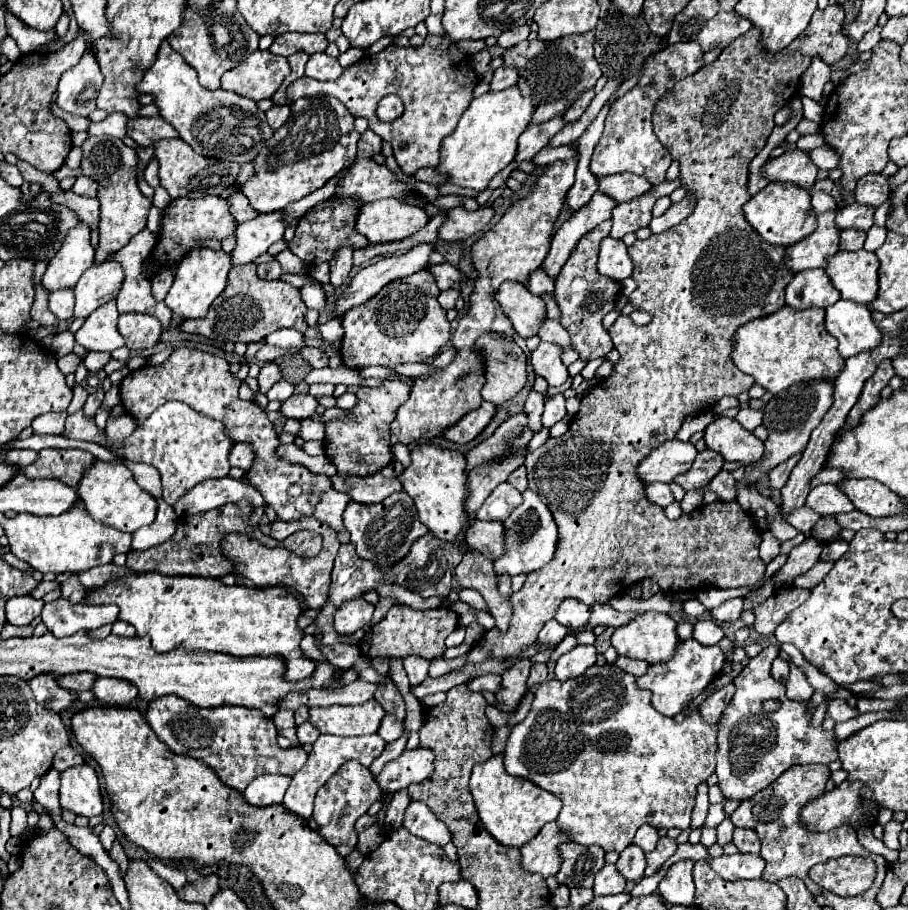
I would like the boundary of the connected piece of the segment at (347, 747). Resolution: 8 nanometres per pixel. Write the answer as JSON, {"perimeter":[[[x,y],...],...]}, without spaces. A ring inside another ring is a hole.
{"perimeter":[[[321,734],[317,738],[317,742],[313,744],[313,750],[305,762],[305,766],[291,778],[291,784],[285,792],[285,808],[301,818],[309,818],[311,812],[313,812],[313,798],[317,794],[317,790],[337,772],[337,768],[347,762],[347,760],[359,760],[363,766],[371,766],[371,762],[383,752],[385,748],[385,742],[377,736],[377,734],[371,734],[371,736],[333,736],[333,734]]]}

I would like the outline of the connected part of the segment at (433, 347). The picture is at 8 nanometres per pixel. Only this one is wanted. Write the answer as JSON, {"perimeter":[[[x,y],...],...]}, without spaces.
{"perimeter":[[[425,268],[403,280],[393,280],[383,292],[367,300],[367,304],[351,308],[341,320],[345,328],[339,348],[343,366],[351,370],[363,370],[367,366],[395,368],[407,362],[427,362],[437,356],[451,340],[447,312],[437,302],[439,292],[433,274]]]}

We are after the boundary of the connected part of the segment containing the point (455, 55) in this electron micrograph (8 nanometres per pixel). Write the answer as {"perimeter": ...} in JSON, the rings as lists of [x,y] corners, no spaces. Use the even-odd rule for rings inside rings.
{"perimeter":[[[427,36],[427,42],[421,48],[401,48],[401,46],[387,46],[373,58],[365,58],[359,64],[347,66],[343,76],[337,80],[315,80],[303,76],[303,80],[295,80],[287,88],[287,96],[291,102],[303,96],[317,96],[329,94],[341,100],[355,118],[367,118],[369,128],[379,134],[385,142],[389,142],[395,150],[395,160],[405,174],[415,174],[423,166],[435,168],[439,164],[439,146],[445,136],[449,136],[461,114],[467,110],[469,102],[473,100],[471,92],[477,84],[477,74],[471,68],[469,56],[461,52],[455,42],[445,38]],[[445,50],[441,58],[439,52]],[[397,94],[403,104],[405,112],[395,122],[383,124],[377,120],[377,104],[381,98]]]}

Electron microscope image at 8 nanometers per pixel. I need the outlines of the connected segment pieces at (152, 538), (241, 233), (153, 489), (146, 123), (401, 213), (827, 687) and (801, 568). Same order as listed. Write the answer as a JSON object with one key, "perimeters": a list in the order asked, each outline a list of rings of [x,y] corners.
{"perimeters":[[[[157,500],[157,504],[159,504],[159,510],[157,510],[155,522],[151,526],[145,526],[145,528],[139,528],[137,532],[133,532],[133,548],[135,550],[145,550],[147,546],[161,544],[177,528],[175,508],[169,506],[165,500]]],[[[271,212],[271,214],[261,214],[255,220],[243,222],[237,226],[237,246],[233,248],[231,256],[231,266],[239,264],[251,264],[255,262],[261,254],[267,252],[267,248],[281,240],[285,232],[285,222],[283,222],[283,212]]],[[[127,464],[131,470],[133,470],[133,474],[135,474],[135,480],[139,482],[139,484],[143,484],[143,488],[147,490],[147,492],[151,492],[155,498],[161,498],[161,492],[163,492],[163,486],[161,486],[161,476],[159,476],[159,472],[153,468],[153,466],[147,466],[147,464]]],[[[161,116],[155,118],[133,118],[127,124],[127,134],[143,148],[153,146],[155,142],[163,140],[163,138],[177,138],[179,132],[175,132],[175,128],[171,128],[171,124],[167,124],[165,120],[161,120]]],[[[377,200],[363,206],[357,230],[367,236],[369,242],[383,244],[411,236],[427,222],[429,214],[419,206],[411,206],[401,200]]],[[[779,644],[779,650],[787,652],[791,656],[791,660],[805,672],[807,681],[814,687],[815,691],[824,691],[827,697],[830,697],[837,690],[837,685],[831,678],[822,674],[815,666],[807,662],[793,644]]],[[[807,536],[803,544],[799,544],[797,548],[791,550],[787,562],[781,566],[777,578],[775,578],[775,586],[781,588],[783,584],[791,584],[795,576],[807,572],[813,564],[819,562],[823,544],[817,542],[813,536]]]]}

